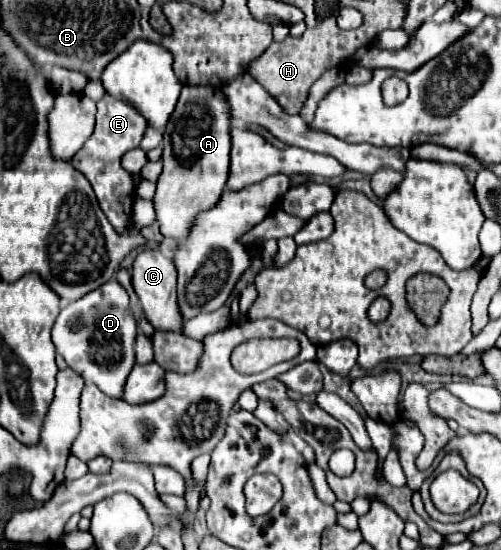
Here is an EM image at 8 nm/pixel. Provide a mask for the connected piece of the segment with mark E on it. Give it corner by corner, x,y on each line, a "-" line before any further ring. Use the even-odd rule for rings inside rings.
105,94
97,102
95,132
81,146
81,150
71,158
73,166
77,166
77,170
81,170
91,182
101,210
105,212
111,226
121,236
127,236
133,226
131,216
133,216
133,200
135,200
135,180
133,180
133,174
121,166
121,158
125,152
139,146
139,142
143,140
145,128
147,128
145,118
131,104

